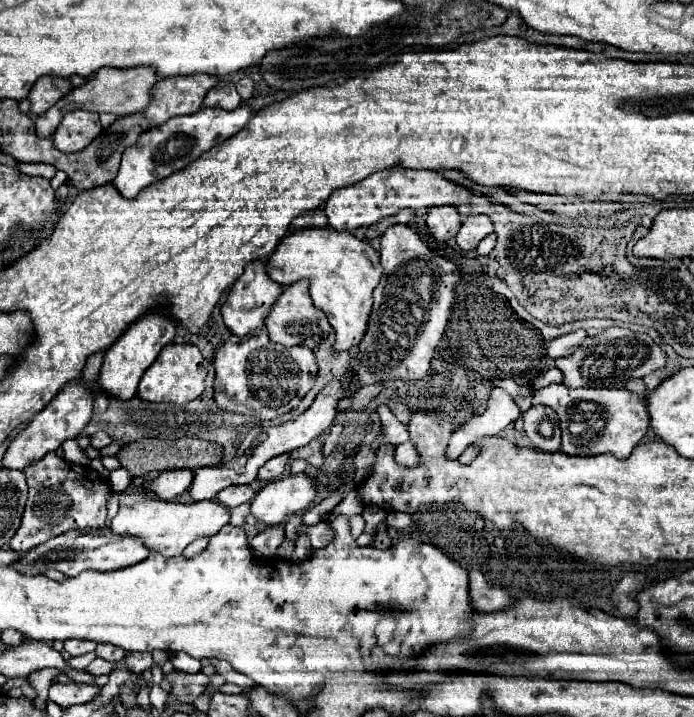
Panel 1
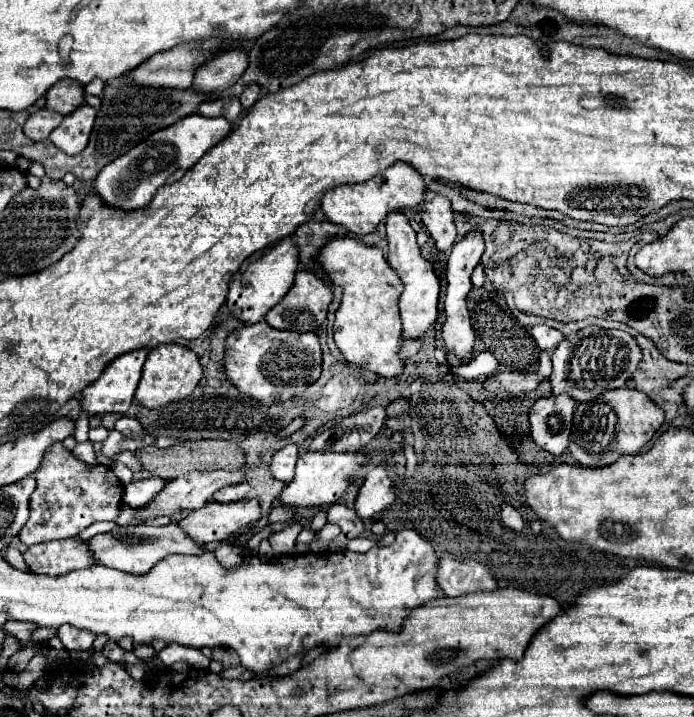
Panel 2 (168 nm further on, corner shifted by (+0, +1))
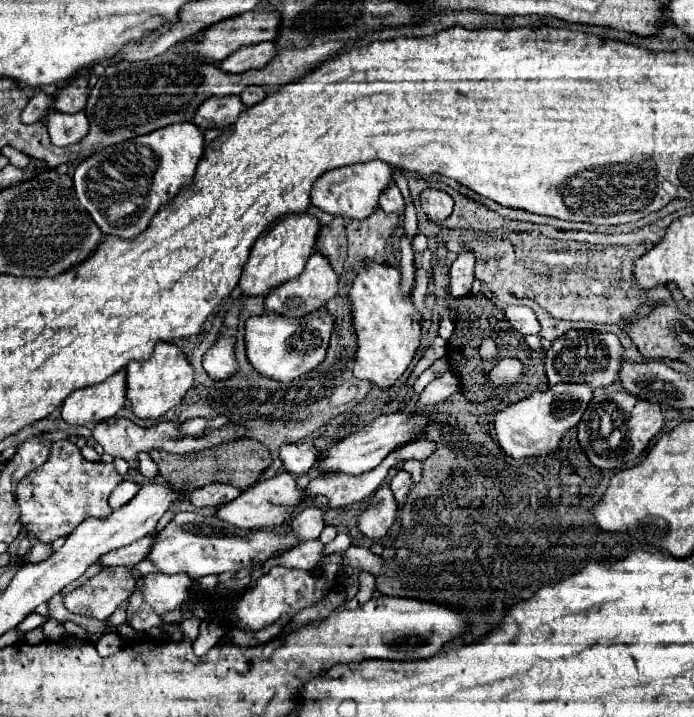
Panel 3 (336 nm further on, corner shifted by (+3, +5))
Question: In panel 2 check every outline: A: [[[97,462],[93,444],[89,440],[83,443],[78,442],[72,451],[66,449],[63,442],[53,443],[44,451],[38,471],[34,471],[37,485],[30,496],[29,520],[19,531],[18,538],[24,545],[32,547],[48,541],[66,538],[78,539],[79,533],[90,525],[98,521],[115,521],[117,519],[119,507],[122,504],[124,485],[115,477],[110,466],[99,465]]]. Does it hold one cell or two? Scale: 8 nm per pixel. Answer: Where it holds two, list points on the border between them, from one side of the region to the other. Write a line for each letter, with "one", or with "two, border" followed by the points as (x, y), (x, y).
A: two, border (72, 451), (76, 458), (88, 464), (96, 464)

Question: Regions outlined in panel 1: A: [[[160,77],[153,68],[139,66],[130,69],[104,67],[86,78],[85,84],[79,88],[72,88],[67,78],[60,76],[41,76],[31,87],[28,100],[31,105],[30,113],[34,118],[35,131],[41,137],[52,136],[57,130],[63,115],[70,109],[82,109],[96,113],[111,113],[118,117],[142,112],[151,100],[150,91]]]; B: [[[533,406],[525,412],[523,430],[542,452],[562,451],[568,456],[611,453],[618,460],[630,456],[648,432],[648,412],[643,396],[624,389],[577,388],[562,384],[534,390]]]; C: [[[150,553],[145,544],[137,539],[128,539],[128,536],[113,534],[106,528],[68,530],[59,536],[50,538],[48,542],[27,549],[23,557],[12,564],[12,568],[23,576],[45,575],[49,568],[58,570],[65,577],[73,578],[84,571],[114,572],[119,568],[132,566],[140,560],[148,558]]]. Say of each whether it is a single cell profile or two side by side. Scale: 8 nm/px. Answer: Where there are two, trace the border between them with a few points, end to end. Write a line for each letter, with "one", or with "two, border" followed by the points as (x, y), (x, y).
A: two, border (72, 90), (53, 104), (34, 118)
B: two, border (533, 404), (546, 404), (558, 418), (561, 432), (560, 450)
C: one

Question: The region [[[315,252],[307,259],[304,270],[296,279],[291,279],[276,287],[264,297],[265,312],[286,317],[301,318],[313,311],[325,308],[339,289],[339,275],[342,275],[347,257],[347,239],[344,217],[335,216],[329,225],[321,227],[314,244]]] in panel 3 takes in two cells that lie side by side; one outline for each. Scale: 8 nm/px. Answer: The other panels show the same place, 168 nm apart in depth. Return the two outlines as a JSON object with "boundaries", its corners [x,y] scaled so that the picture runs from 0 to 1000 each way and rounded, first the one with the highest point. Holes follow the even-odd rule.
{"boundaries":[[[[483,301],[474,314],[463,317],[452,340],[455,353],[473,361],[476,372],[484,384],[493,384],[500,358],[500,333],[496,303]]],[[[451,351],[442,361],[438,377],[427,389],[419,389],[398,400],[380,414],[382,435],[389,435],[412,442],[434,444],[451,434],[468,430],[471,423],[483,414],[488,403],[488,385],[476,372],[473,361]]]]}

